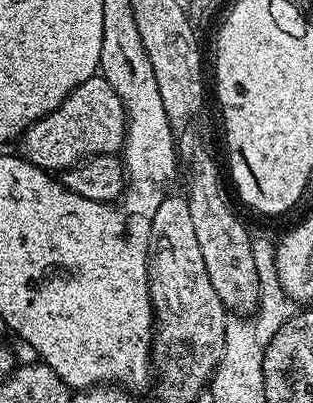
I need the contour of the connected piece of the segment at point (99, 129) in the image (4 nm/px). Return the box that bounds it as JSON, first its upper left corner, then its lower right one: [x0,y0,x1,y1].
[19,73,127,173]

